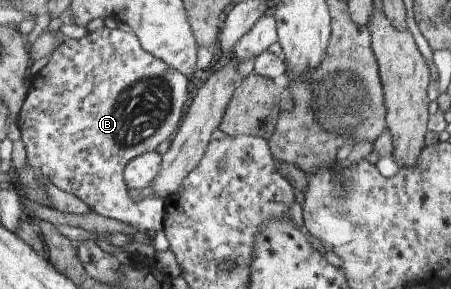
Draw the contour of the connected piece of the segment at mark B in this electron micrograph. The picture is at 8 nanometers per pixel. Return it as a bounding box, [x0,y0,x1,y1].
[17,24,191,229]

